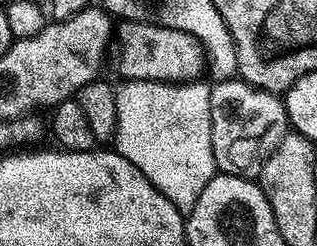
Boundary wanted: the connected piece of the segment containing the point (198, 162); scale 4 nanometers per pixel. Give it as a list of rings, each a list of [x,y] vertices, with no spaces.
[[[124,81],[116,91],[116,136],[113,144],[117,153],[129,159],[157,191],[165,196],[182,213],[192,210],[199,193],[210,183],[217,173],[214,164],[214,150],[211,144],[211,104],[212,87],[204,81],[163,82],[163,81]]]

